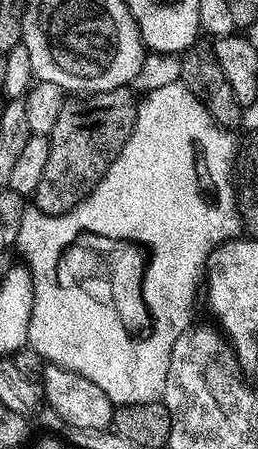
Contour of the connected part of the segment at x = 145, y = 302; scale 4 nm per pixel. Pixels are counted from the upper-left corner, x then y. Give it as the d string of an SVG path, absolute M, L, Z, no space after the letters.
M180 80L176 84L167 84L165 88L156 88L156 92L145 95L139 101L138 115L132 136L124 144L124 148L116 156L116 160L110 165L106 175L99 180L97 188L91 192L86 201L69 210L67 214L45 214L40 212L37 206L30 204L25 207L23 219L20 222L16 246L17 249L20 248L26 253L24 260L30 268L30 275L34 281L32 320L28 324L29 349L35 350L42 359L53 365L62 366L65 370L72 370L88 380L92 380L92 384L96 384L96 388L100 388L100 392L104 392L104 396L108 396L108 400L114 403L115 407L161 399L162 389L168 376L168 351L172 348L172 344L176 344L176 340L181 334L191 329L190 313L194 310L194 296L197 292L199 295L200 283L206 273L206 262L221 242L229 242L230 239L239 237L242 230L241 218L224 216L224 214L238 212L236 199L214 200L218 196L218 192L210 190L210 184L206 180L202 180L202 176L200 176L200 162L196 162L196 158L194 158L196 134L198 134L198 142L206 144L206 150L212 152L212 164L216 170L218 184L226 184L224 180L228 180L228 184L234 184L232 175L236 157L235 135L218 126L200 99L188 89L185 82Z

